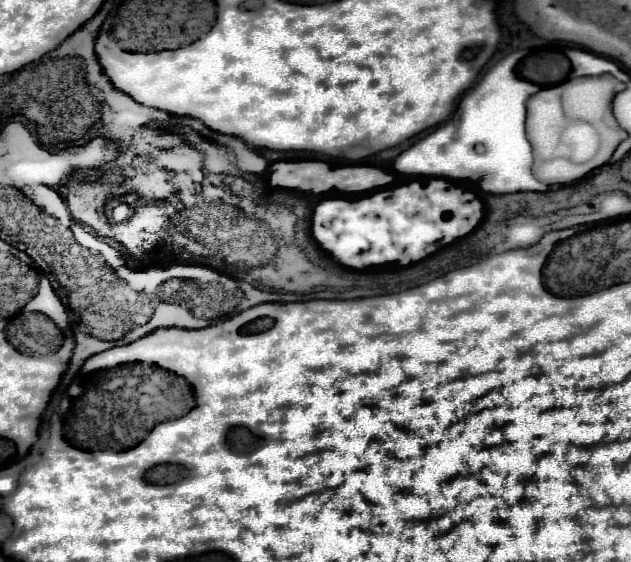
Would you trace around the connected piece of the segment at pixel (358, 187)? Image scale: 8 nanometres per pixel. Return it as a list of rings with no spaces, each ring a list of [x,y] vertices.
[[[301,160],[301,162],[273,162],[267,168],[267,186],[281,190],[295,190],[303,194],[323,194],[329,190],[357,194],[369,192],[381,186],[389,186],[395,182],[395,174],[377,166],[331,166],[319,160]]]

